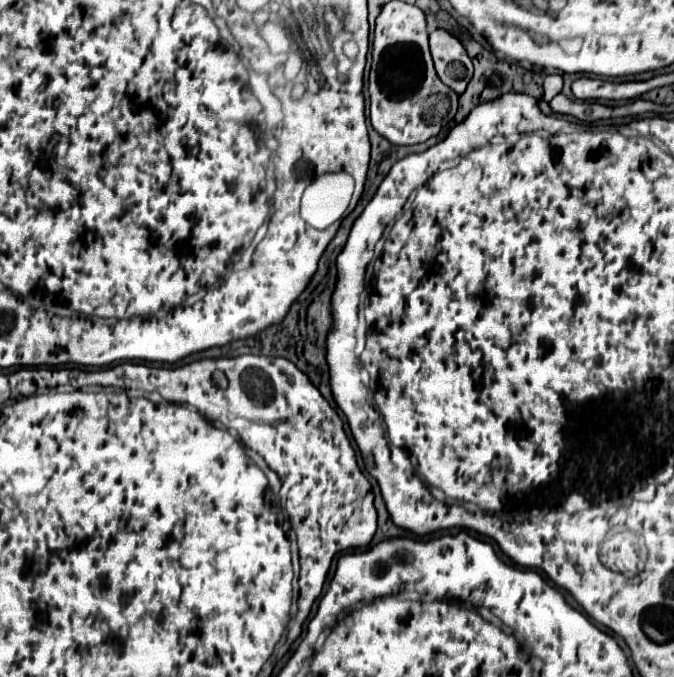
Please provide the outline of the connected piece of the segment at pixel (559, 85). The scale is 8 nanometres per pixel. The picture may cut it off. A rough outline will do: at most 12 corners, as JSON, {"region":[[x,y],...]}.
{"region":[[547,75],[543,99],[549,103],[563,89],[561,75]]}

